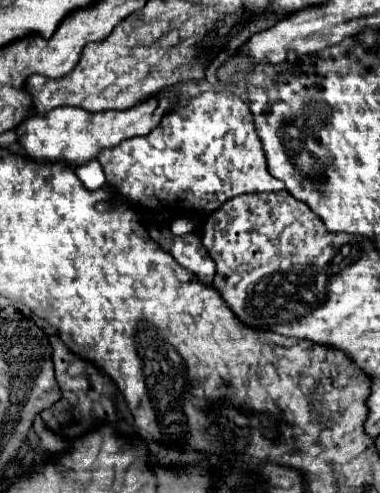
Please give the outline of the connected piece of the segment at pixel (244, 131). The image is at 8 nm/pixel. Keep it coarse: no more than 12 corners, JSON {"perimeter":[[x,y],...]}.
{"perimeter":[[196,95],[96,159],[150,237],[204,283],[178,209],[284,189],[248,105]]}

